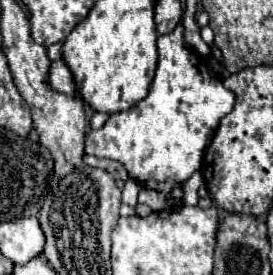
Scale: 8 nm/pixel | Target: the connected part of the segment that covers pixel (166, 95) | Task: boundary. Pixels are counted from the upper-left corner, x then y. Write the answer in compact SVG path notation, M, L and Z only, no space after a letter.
M181 24L157 38L157 50L159 64L149 94L133 108L111 114L99 130L91 130L85 154L117 160L141 186L167 194L201 168L209 138L219 120L231 112L235 96L209 74L203 58L187 48Z

